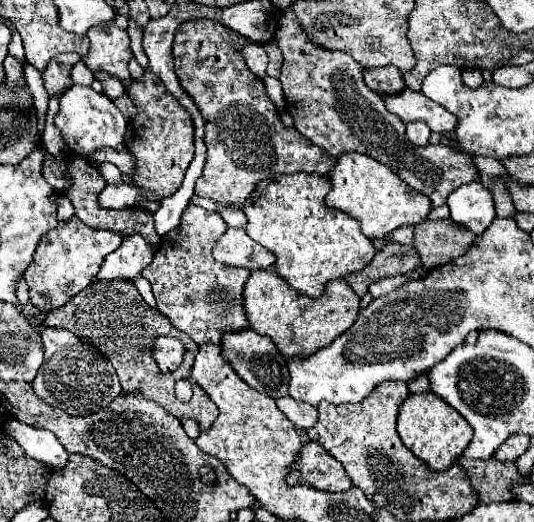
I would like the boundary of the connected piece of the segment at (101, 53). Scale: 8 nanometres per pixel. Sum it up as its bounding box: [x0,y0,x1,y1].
[82,20,132,88]

